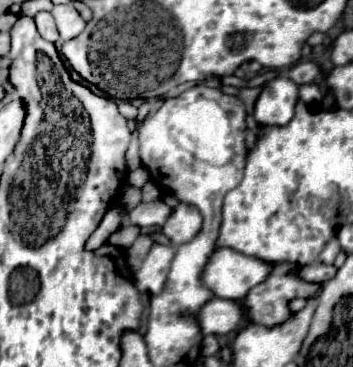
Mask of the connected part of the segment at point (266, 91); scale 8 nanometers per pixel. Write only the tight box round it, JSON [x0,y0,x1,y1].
[253,77,297,125]

